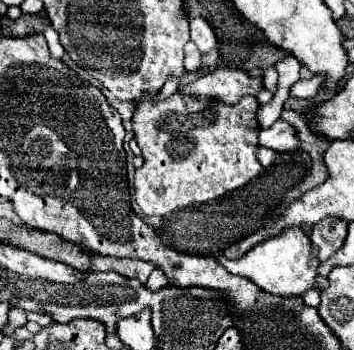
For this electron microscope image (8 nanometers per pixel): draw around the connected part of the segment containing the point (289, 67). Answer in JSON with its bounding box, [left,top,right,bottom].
[273,55,301,103]

